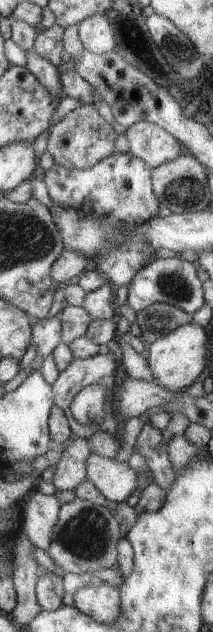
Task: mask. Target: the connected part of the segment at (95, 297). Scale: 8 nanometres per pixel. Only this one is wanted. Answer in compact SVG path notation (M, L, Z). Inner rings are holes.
M107 283L97 290L86 292L82 307L92 316L93 321L113 319L121 321L116 301L115 287Z

